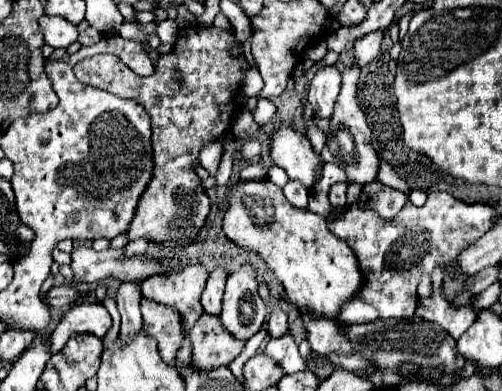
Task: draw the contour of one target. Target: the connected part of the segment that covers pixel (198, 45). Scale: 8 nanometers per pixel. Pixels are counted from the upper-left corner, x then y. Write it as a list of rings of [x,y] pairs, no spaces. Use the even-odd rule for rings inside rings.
[[[187,24],[181,28],[173,52],[159,56],[155,74],[149,78],[133,74],[113,54],[99,54],[75,64],[73,70],[79,82],[123,98],[133,98],[143,104],[151,116],[155,170],[127,232],[129,240],[147,236],[159,246],[183,250],[185,246],[193,244],[199,230],[203,228],[211,202],[197,174],[193,172],[193,162],[207,142],[225,136],[233,124],[233,118],[241,110],[235,98],[243,80],[243,64],[229,56],[231,44],[237,44],[233,30]],[[175,70],[181,70],[183,84],[175,82]]]

